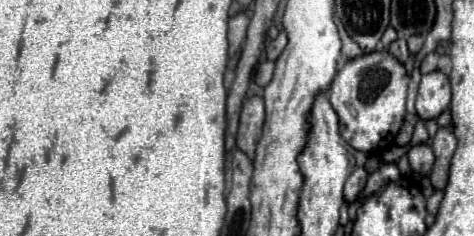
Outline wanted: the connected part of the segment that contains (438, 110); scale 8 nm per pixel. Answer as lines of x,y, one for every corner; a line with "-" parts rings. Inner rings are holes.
434,70
424,74
418,86
416,110
422,120
438,118
450,106
450,80
444,72

